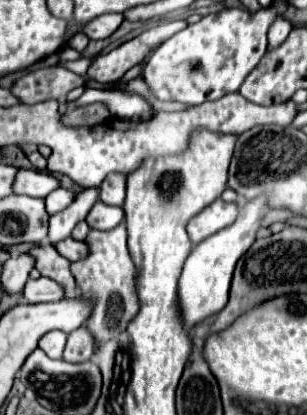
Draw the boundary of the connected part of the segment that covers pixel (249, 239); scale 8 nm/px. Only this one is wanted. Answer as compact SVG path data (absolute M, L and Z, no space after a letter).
M259 196L259 200L245 202L243 208L245 208L245 216L241 220L237 220L235 224L227 226L223 232L217 232L215 236L209 236L207 240L197 244L193 248L193 252L189 254L189 258L185 260L183 274L181 274L179 286L177 286L177 300L179 300L179 312L183 314L181 322L185 324L187 330L225 308L235 264L255 242L259 222L269 212L267 202L261 196Z

